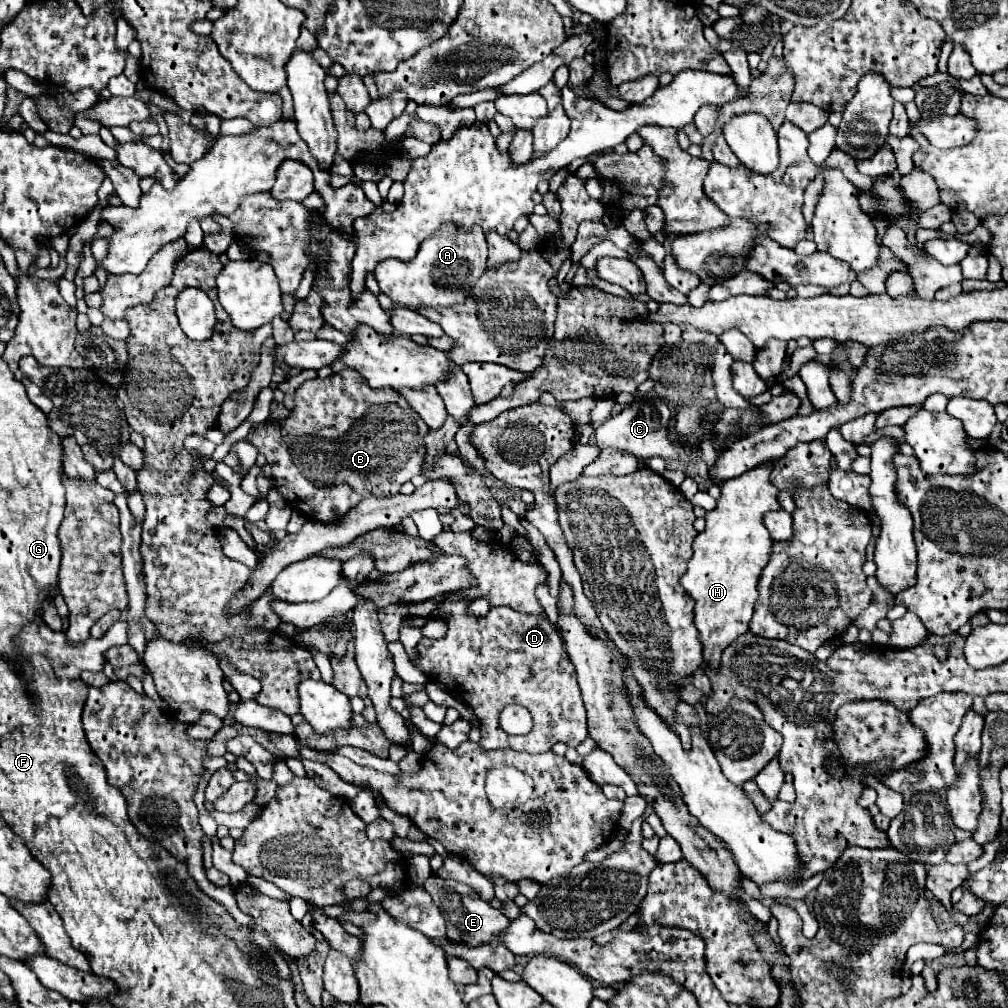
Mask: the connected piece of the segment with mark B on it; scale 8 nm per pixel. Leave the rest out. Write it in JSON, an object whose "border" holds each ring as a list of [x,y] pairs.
{"border":[[[350,368],[324,380],[314,378],[304,382],[296,390],[294,412],[280,424],[268,424],[256,424],[250,430],[248,440],[266,454],[272,466],[274,488],[288,500],[288,504],[322,524],[338,522],[364,498],[396,496],[404,482],[422,472],[426,454],[424,438],[428,434],[428,426],[414,410],[410,410],[406,398],[402,398],[402,394],[398,394],[394,388],[374,390],[368,386],[366,378]]]}

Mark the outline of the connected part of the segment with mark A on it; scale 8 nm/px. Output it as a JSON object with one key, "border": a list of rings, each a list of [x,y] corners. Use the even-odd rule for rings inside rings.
{"border":[[[446,224],[432,238],[426,238],[420,244],[414,260],[382,260],[372,274],[382,294],[410,310],[420,306],[458,306],[466,302],[472,292],[472,284],[476,284],[486,272],[486,254],[486,238],[478,226],[474,226],[470,232],[460,232],[454,224]]]}

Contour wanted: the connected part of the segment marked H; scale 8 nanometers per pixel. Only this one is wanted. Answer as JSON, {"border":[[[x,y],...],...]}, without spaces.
{"border":[[[764,462],[764,466],[756,466],[722,484],[718,504],[706,514],[706,530],[696,536],[692,544],[694,556],[680,580],[688,596],[696,602],[694,622],[704,644],[704,662],[714,670],[720,664],[722,650],[750,626],[754,602],[758,600],[758,578],[774,546],[762,522],[766,512],[782,510],[778,488],[770,482],[770,466],[774,462]]]}

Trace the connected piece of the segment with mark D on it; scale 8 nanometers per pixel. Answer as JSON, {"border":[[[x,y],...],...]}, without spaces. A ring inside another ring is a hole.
{"border":[[[458,592],[448,594],[446,602],[438,602],[436,612],[440,616],[428,616],[428,618],[446,622],[448,632],[444,638],[422,638],[416,646],[418,658],[414,660],[414,666],[422,674],[426,674],[432,682],[442,684],[462,704],[468,704],[474,710],[474,714],[482,722],[480,746],[484,746],[486,750],[512,748],[512,750],[526,750],[528,754],[542,754],[550,750],[556,742],[564,742],[568,744],[568,748],[578,748],[588,738],[586,710],[576,682],[574,664],[570,662],[564,650],[564,642],[558,634],[558,628],[552,626],[546,614],[542,614],[542,618],[534,618],[532,614],[518,614],[516,610],[510,610],[506,606],[492,606],[486,616],[476,618],[468,614],[470,604],[472,600],[458,598]],[[508,704],[520,704],[530,710],[534,718],[530,734],[512,736],[498,726],[498,714]]]}

